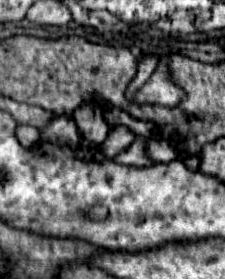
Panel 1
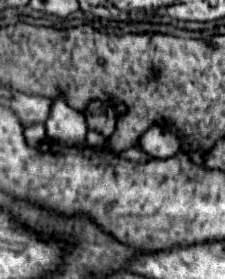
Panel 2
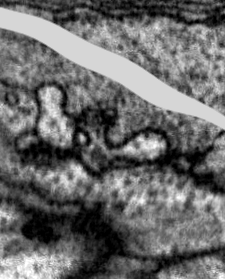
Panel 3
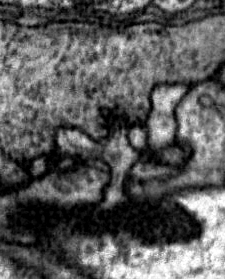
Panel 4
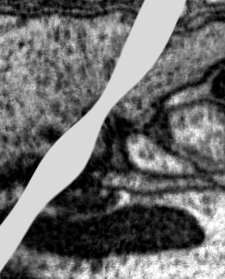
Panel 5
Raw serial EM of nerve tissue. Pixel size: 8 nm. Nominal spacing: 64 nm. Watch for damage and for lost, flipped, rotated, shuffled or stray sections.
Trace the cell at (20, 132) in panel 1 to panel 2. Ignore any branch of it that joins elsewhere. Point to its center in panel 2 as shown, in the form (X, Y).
(35, 135)

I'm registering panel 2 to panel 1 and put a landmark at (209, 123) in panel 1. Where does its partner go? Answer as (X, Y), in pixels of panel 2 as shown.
(217, 116)

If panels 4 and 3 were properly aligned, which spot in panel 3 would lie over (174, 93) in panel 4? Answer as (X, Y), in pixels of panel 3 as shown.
(42, 94)

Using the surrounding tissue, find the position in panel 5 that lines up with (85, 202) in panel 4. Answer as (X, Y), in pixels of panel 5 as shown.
(94, 217)

